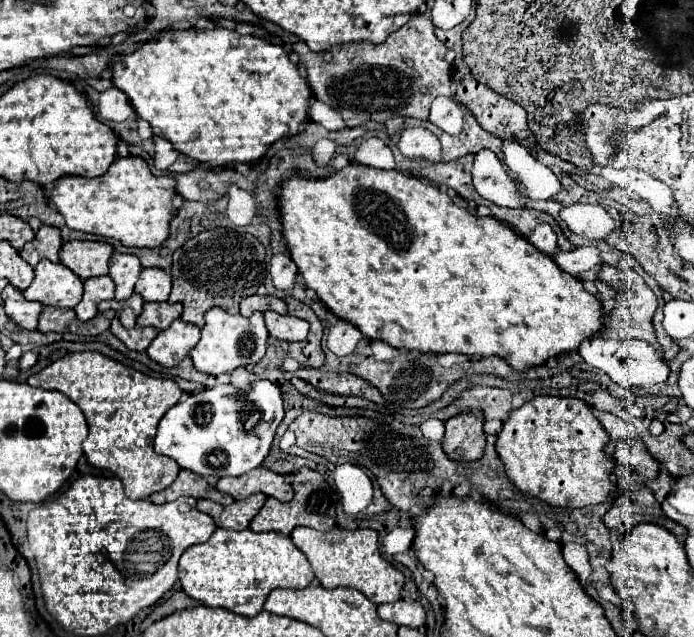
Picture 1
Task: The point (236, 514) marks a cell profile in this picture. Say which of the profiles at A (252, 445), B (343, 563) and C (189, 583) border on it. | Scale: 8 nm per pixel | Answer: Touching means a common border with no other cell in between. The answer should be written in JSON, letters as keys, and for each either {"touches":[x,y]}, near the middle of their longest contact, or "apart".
{"A":"apart","B":"apart","C":{"touches":[232,530]}}

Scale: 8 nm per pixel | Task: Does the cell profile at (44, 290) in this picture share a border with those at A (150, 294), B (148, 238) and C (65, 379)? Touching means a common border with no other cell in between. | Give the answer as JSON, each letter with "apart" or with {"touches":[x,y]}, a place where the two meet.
{"A":"apart","B":"apart","C":"apart"}

